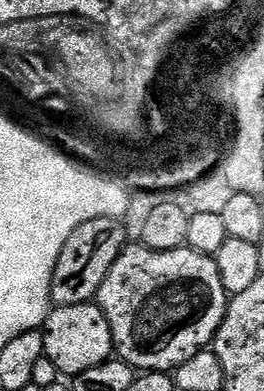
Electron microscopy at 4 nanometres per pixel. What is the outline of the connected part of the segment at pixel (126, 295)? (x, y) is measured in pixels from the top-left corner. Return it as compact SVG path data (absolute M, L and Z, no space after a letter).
M130 244L123 250L116 264L112 264L112 272L108 272L104 284L98 289L96 305L104 312L112 328L114 348L121 361L138 372L173 372L180 364L184 364L184 360L192 360L196 352L207 349L213 343L226 315L228 295L211 255L189 248L153 250L141 244Z

